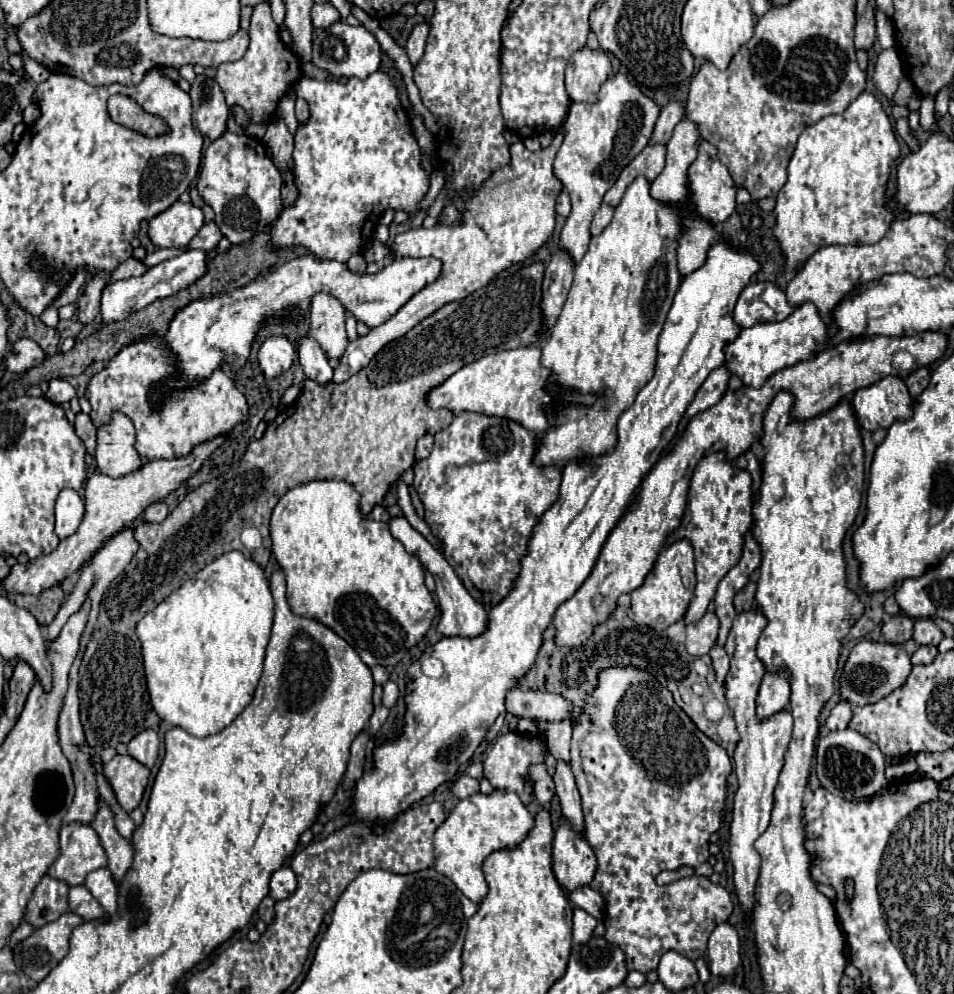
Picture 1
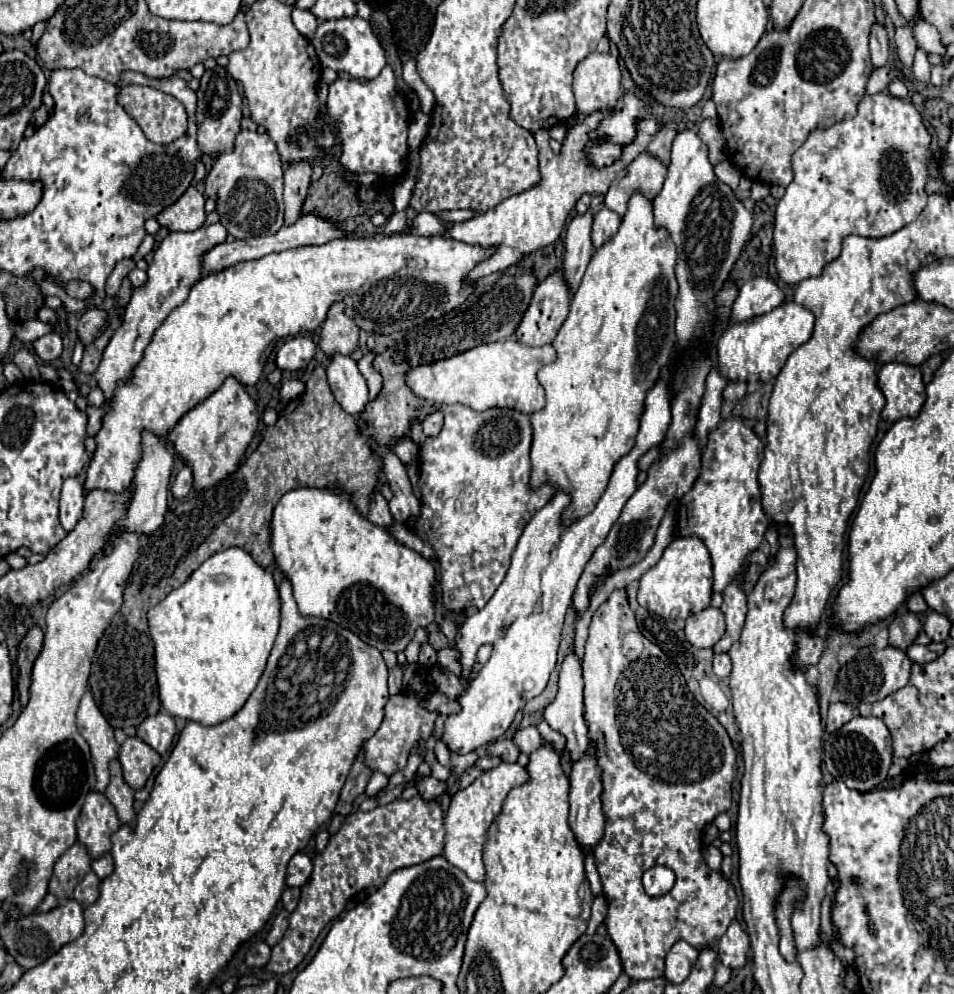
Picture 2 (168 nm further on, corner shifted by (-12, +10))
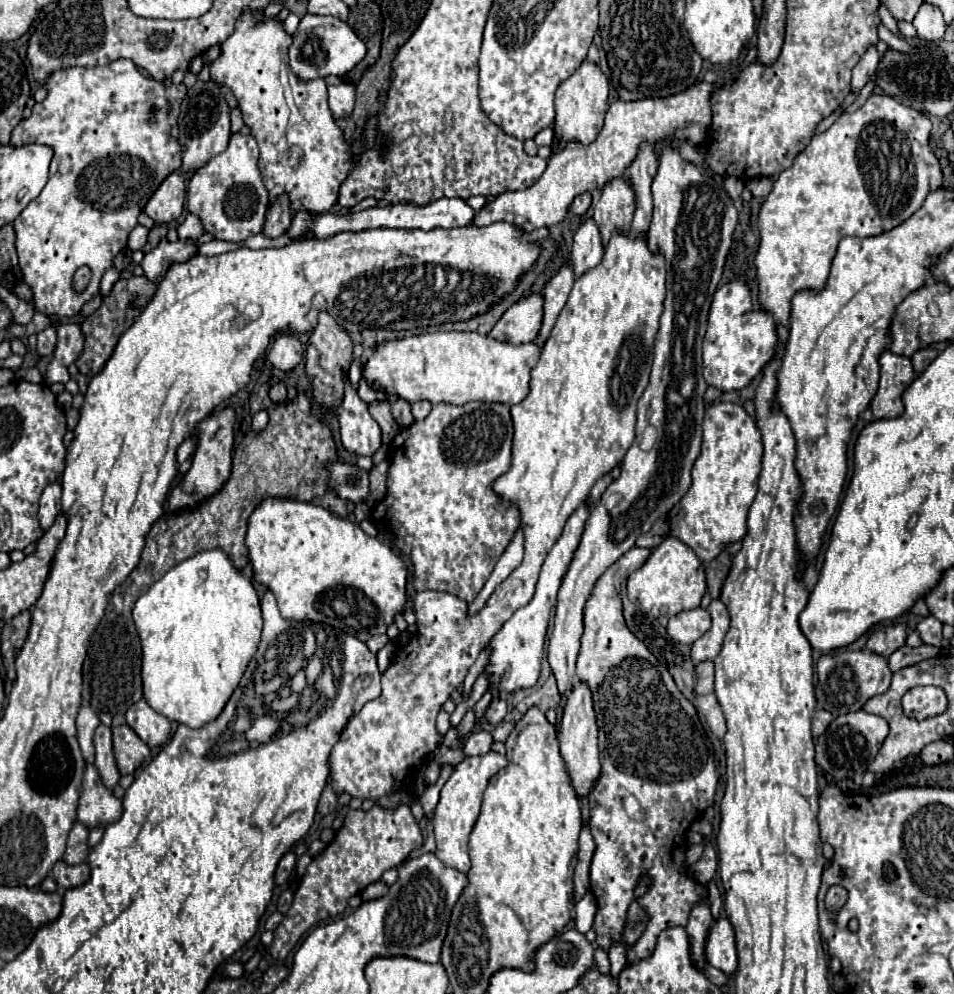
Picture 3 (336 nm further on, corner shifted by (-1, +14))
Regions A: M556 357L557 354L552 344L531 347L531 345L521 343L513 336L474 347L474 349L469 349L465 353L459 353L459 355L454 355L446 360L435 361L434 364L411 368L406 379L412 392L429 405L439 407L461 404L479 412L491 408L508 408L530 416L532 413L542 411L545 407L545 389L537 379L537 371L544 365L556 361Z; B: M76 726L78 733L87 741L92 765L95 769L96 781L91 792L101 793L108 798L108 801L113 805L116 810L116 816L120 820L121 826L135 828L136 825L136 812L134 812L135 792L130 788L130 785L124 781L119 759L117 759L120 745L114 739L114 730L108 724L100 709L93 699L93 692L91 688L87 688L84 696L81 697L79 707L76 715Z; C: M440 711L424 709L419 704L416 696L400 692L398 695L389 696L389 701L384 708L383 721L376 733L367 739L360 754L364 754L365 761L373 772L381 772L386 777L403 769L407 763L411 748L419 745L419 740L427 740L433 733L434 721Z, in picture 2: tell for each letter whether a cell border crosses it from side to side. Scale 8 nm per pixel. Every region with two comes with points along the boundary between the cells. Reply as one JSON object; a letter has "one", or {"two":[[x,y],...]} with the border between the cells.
{"A":"one","B":{"two":[[116,758],[108,765],[109,780],[104,793]]},"C":"one"}

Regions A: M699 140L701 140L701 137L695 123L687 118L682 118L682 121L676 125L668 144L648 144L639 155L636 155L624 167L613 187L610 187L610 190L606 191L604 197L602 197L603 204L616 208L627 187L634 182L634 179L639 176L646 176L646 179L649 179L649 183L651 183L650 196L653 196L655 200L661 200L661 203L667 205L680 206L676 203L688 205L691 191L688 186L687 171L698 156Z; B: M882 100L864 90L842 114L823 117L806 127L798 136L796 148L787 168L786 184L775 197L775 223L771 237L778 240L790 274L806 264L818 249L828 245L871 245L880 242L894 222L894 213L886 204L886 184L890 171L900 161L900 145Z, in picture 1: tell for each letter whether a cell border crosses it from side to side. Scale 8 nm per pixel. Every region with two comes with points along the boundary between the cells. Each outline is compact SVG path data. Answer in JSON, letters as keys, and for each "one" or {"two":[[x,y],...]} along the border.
{"A":{"two":[[665,145],[664,166],[652,183]]},"B":"one"}

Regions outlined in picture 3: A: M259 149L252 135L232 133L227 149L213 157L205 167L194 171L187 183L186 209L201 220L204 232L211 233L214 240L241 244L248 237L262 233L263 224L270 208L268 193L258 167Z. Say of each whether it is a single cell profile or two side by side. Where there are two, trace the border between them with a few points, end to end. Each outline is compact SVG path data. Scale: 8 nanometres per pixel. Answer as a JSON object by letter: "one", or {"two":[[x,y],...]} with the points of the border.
{"A":"one"}

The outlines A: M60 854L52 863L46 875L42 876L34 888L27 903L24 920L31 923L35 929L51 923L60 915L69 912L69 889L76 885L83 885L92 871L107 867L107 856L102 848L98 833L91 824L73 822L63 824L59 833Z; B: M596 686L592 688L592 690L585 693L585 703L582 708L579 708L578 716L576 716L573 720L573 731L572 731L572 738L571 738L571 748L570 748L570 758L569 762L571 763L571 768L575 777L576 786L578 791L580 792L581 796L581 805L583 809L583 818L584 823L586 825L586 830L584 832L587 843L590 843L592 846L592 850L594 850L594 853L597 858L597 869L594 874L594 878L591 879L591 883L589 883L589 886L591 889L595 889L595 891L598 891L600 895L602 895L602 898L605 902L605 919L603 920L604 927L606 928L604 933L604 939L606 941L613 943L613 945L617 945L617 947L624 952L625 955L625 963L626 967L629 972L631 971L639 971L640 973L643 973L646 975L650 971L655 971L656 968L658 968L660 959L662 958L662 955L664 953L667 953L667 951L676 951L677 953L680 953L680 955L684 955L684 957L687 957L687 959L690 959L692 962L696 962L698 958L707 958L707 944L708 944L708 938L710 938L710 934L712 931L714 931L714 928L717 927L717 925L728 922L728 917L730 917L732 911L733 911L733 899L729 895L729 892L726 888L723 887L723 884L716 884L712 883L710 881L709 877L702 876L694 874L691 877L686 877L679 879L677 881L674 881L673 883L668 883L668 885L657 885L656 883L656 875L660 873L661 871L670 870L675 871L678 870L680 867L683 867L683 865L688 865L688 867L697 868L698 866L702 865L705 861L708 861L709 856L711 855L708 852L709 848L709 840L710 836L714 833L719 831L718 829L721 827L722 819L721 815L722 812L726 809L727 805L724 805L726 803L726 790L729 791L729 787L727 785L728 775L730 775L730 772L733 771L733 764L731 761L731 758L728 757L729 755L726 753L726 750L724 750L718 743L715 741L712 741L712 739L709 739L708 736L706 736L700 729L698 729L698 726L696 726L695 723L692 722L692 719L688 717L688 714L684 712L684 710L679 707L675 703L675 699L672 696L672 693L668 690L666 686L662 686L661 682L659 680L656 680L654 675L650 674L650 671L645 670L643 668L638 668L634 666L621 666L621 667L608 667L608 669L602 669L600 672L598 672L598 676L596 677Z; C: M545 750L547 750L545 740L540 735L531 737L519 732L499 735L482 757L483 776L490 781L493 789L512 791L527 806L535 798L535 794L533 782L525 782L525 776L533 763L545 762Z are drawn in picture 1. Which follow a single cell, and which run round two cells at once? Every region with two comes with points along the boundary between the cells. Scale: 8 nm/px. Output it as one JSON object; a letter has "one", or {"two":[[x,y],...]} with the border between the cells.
{"A":{"two":[[46,874],[63,880],[71,887]]},"B":"one","C":"one"}

